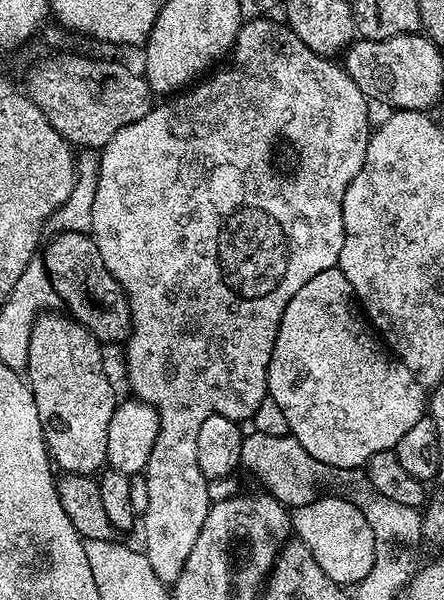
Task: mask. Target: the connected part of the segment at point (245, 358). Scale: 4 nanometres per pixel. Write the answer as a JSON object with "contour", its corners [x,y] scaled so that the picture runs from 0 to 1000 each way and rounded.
{"contour":[[[610,27],[583,28],[592,30],[559,28],[550,35],[516,102],[493,113],[505,117],[486,115],[446,140],[360,168],[367,170],[360,177],[358,172],[342,175],[340,185],[318,193],[318,200],[273,213],[273,220],[264,220],[264,227],[255,227],[255,233],[245,233],[245,240],[230,245],[223,257],[223,298],[218,320],[209,327],[209,367],[200,388],[214,398],[218,420],[227,420],[227,433],[236,433],[236,447],[245,447],[245,453],[286,488],[286,505],[295,515],[295,557],[282,572],[286,637],[304,655],[297,658],[311,668],[347,677],[358,697],[358,718],[345,750],[336,753],[327,785],[336,847],[327,847],[318,860],[318,910],[336,940],[345,943],[345,953],[369,973],[392,973],[412,952],[417,933],[426,933],[426,920],[435,920],[435,907],[444,907],[453,873],[462,873],[462,860],[480,842],[480,828],[466,818],[471,798],[444,773],[444,720],[475,690],[495,690],[536,705],[563,700],[579,680],[588,680],[588,667],[606,662],[601,622],[633,527],[642,527],[642,513],[651,513],[651,500],[669,493],[678,473],[705,467],[714,453],[761,445],[773,405],[777,320],[795,293],[813,287],[813,273],[822,267],[827,242],[840,222],[840,202],[827,192],[831,165],[813,153],[813,147],[804,147],[804,140],[795,140],[779,115],[770,108],[752,110],[743,95],[707,90],[658,53],[653,43],[635,35],[617,37]]]}

